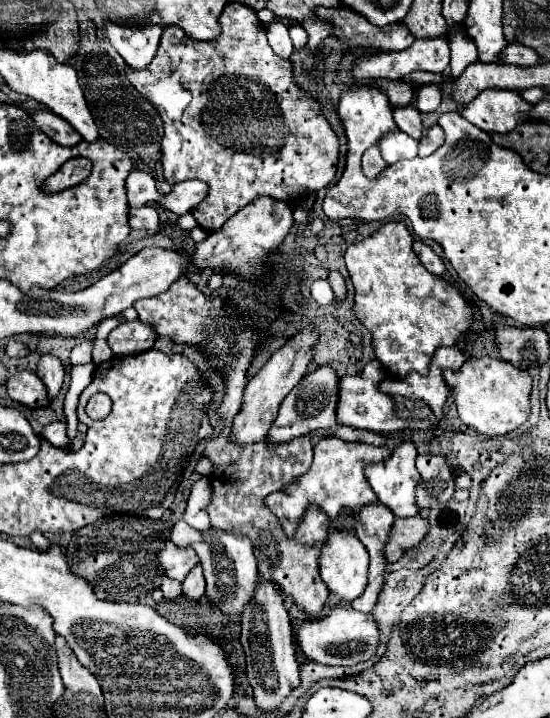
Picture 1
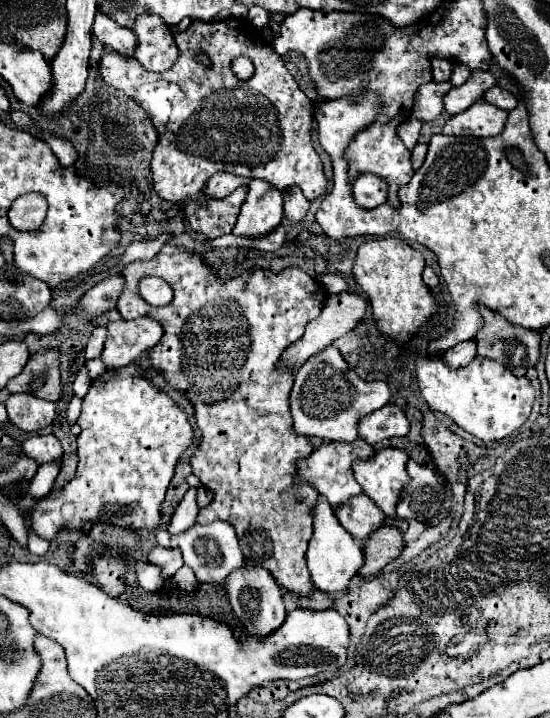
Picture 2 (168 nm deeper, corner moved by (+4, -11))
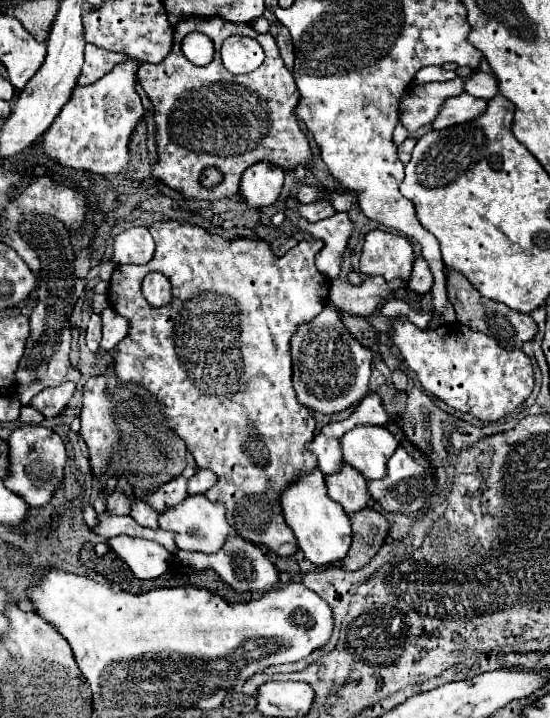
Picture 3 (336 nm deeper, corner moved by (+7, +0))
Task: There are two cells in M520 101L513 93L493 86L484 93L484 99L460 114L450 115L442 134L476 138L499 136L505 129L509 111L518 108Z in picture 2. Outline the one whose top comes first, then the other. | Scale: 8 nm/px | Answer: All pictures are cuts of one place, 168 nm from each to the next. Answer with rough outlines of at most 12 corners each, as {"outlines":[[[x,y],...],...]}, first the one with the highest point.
{"outlines":[[[497,85],[484,93],[484,100],[508,111],[521,99]],[[484,99],[450,115],[443,133],[494,138],[508,110]]]}

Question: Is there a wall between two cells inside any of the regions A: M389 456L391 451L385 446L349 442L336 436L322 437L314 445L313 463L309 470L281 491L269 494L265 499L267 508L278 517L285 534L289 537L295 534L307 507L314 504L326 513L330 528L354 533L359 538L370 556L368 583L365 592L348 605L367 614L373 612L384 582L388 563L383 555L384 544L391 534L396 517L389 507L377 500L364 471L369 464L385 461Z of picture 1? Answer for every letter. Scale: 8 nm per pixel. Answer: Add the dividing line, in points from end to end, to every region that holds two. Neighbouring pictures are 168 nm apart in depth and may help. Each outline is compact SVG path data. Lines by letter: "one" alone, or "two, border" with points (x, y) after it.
A: two, border (376, 500), (365, 504), (358, 511), (356, 520), (353, 523), (354, 532)

